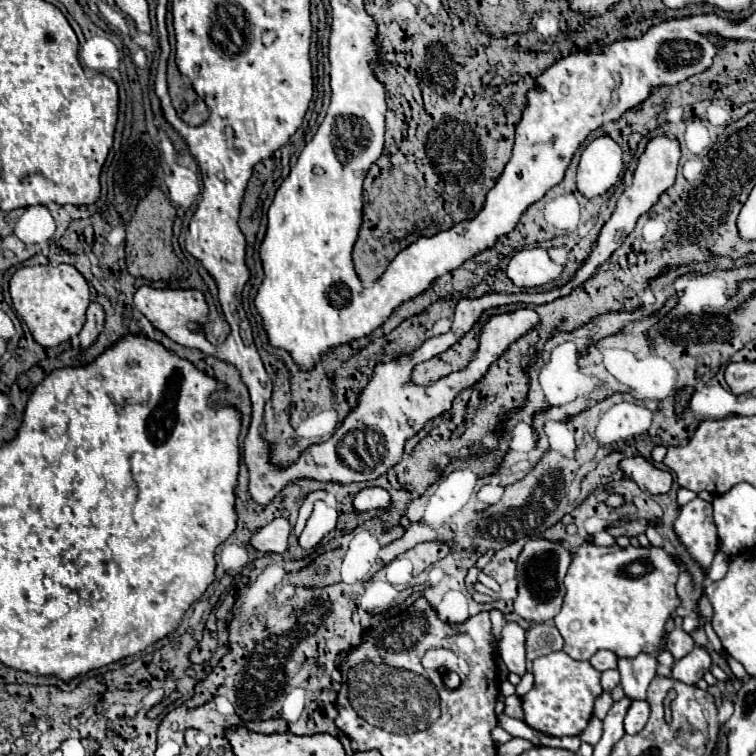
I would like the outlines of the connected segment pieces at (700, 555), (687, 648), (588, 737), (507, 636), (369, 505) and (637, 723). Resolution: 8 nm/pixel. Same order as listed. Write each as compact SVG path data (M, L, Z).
M696 497L688 505L680 507L680 515L674 521L674 531L690 555L704 569L708 569L714 553L718 551L718 533L712 521L712 503Z
M676 627L672 633L668 633L666 647L674 655L674 659L680 659L680 657L684 657L686 653L690 653L694 649L694 641L692 641L690 633L686 633L680 627Z
M592 717L588 727L580 733L580 739L590 745L596 745L600 741L600 737L602 737L602 721L598 717Z
M506 621L502 627L502 635L498 639L498 653L506 663L508 671L520 675L526 669L526 653L524 653L524 629L516 621Z
M376 487L364 489L356 495L354 505L358 511L374 511L378 507L388 507L390 505L390 495L388 493L376 493Z
M638 699L638 701L632 701L628 713L626 713L626 719L624 719L624 729L626 733L638 733L640 729L644 729L646 721L650 717L650 705L648 701L644 699Z

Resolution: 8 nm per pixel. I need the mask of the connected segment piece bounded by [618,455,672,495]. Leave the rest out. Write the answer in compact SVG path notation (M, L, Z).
M642 455L626 457L626 459L622 459L618 463L618 467L620 467L620 471L624 475L628 475L632 481L636 481L642 491L648 491L652 495L670 491L672 475L668 471L664 471L664 469L658 469L654 463L650 463Z

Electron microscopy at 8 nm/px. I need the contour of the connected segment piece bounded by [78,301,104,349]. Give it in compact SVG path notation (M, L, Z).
M90 301L90 307L86 311L86 323L78 335L82 349L86 349L88 345L92 345L96 341L96 337L102 331L102 325L104 325L104 309L98 301Z

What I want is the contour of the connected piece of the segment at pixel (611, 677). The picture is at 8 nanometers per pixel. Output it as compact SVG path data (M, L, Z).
M608 669L608 671L602 673L602 687L604 687L604 691L610 693L618 683L620 683L620 675L618 675L616 669Z

